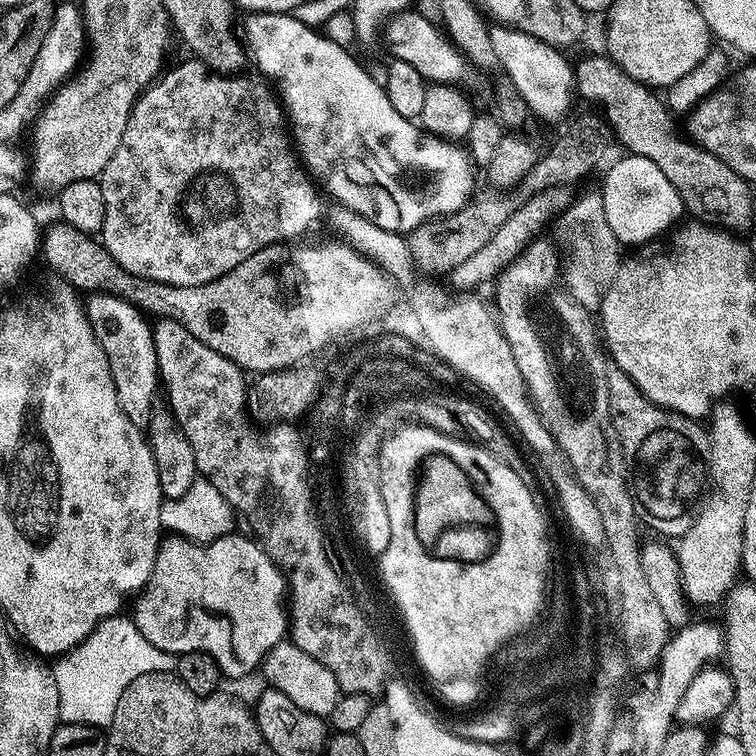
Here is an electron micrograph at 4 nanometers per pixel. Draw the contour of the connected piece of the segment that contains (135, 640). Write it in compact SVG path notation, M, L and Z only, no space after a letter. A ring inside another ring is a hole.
M117 614L102 621L83 643L65 653L55 663L57 666L54 667L54 675L58 686L58 698L60 699L60 719L63 723L86 724L90 728L107 730L114 722L116 699L122 694L126 685L134 682L134 678L138 678L142 674L167 672L175 669L177 657L171 652L158 650L158 646L146 642L146 638L142 638L142 634L138 630L135 619L128 618L126 620L123 616Z

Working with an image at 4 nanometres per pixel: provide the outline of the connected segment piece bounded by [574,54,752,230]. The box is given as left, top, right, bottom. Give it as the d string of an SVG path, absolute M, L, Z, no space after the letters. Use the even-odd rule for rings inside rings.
M607 55L588 56L575 61L574 88L584 100L604 108L604 116L612 127L618 143L625 153L650 158L678 190L685 209L695 219L729 230L741 230L752 220L752 192L747 180L742 179L713 153L701 148L687 135L680 136L673 113L667 103L660 100L647 84L639 84L626 74Z

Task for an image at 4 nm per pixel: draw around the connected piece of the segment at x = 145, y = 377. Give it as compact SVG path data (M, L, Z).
M92 294L87 297L86 315L92 334L102 346L110 368L118 406L130 418L130 422L147 426L152 418L152 399L158 392L156 347L152 342L153 329L144 322L141 311L128 301L113 294Z

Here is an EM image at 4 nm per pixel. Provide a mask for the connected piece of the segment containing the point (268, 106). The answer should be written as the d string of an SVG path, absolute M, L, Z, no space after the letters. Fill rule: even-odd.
M187 59L182 61L177 68L170 69L171 67L169 67L159 79L149 84L141 92L140 99L136 101L129 121L126 122L122 142L119 143L118 150L114 151L114 156L107 162L98 179L102 190L102 202L106 202L106 218L104 225L100 227L98 236L104 249L114 258L114 262L118 262L118 266L122 266L130 274L143 280L182 288L214 282L230 270L234 270L234 266L246 262L246 258L250 258L258 250L271 244L295 241L300 238L295 238L295 236L302 235L320 216L320 196L316 193L317 185L313 183L309 173L302 167L301 161L290 143L290 132L286 127L286 113L281 101L274 95L273 89L267 83L261 82L259 79L251 80L250 77L244 76L245 74L220 75L209 69L200 60Z

